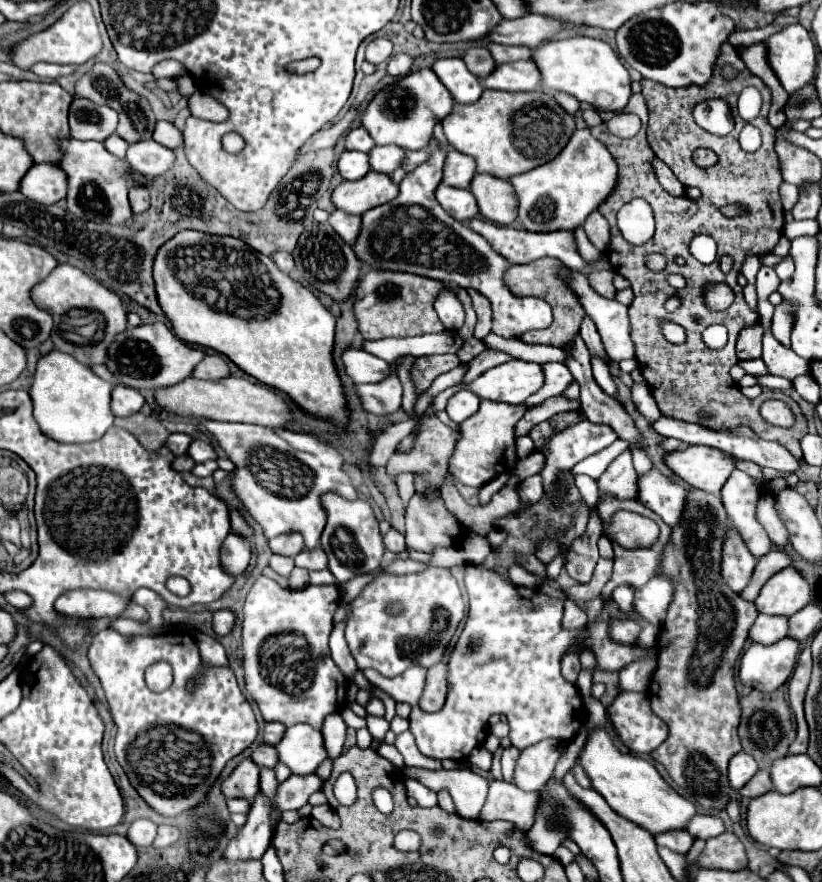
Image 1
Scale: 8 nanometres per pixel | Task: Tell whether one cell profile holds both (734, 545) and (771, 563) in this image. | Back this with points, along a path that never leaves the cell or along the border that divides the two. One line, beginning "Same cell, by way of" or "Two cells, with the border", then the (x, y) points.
Two cells, with the border (741, 593), (742, 590), (745, 590), (746, 586), (750, 583), (752, 574), (754, 573), (755, 567), (757, 566), (756, 560)

